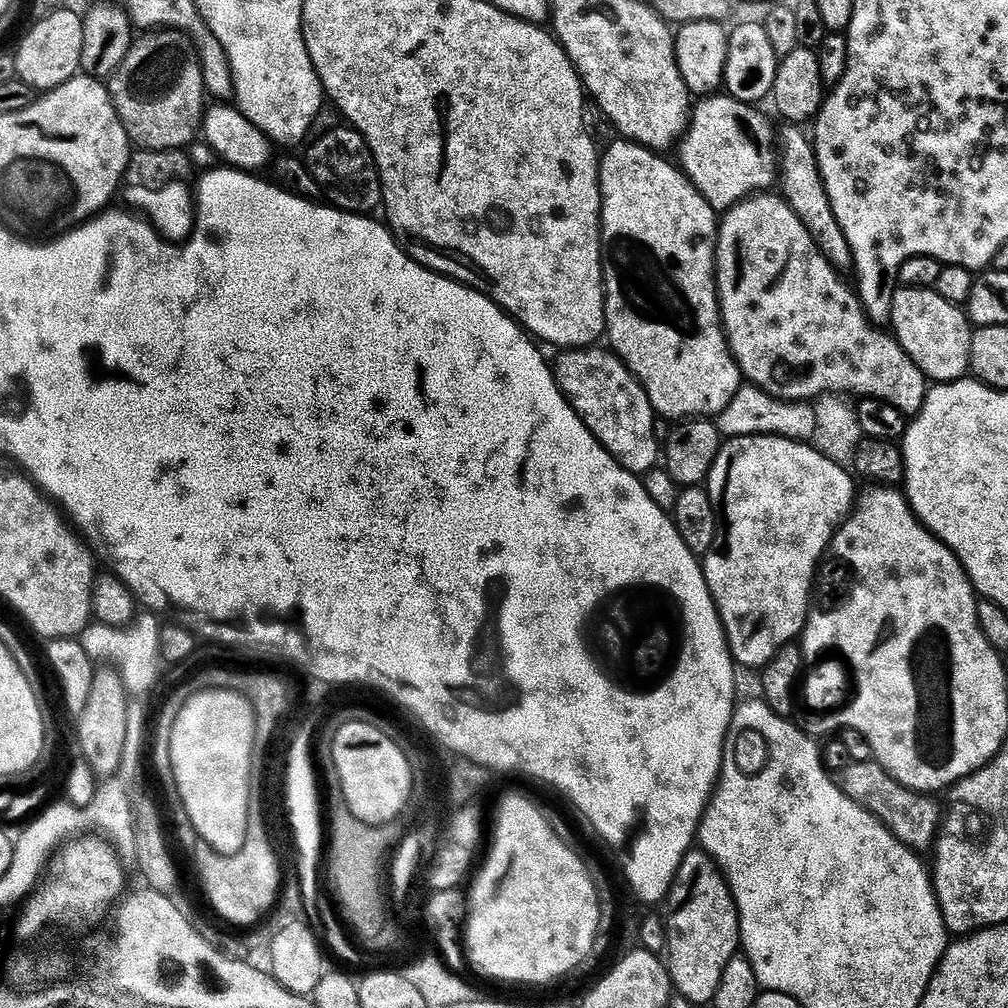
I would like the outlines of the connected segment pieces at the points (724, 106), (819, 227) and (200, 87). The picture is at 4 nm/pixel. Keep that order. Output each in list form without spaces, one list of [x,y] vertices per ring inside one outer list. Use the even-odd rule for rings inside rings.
[[[714,94],[709,98],[701,99],[699,103],[700,105],[697,108],[695,105],[694,111],[691,113],[690,127],[682,140],[682,145],[684,144],[684,149],[680,152],[681,158],[684,159],[682,168],[688,179],[695,184],[696,189],[707,198],[713,208],[727,210],[733,208],[741,200],[747,200],[749,196],[755,196],[765,191],[760,182],[756,182],[760,178],[756,178],[758,172],[754,170],[754,166],[760,166],[760,164],[756,162],[756,158],[750,158],[756,152],[756,150],[752,150],[754,146],[750,146],[750,140],[752,140],[752,134],[754,136],[758,132],[766,134],[764,123],[769,120],[769,117],[765,113],[760,113],[760,110],[753,105],[744,104],[741,100],[733,100],[727,94]]]
[[[792,130],[786,140],[786,162],[783,161],[782,184],[784,189],[782,195],[788,204],[799,214],[802,222],[810,230],[810,234],[816,239],[816,244],[822,250],[822,254],[837,270],[851,269],[854,261],[852,259],[852,247],[838,222],[838,218],[832,209],[830,198],[826,194],[824,180],[820,176],[820,167],[816,164],[816,150],[811,139],[803,136],[803,131]]]
[[[152,30],[144,37],[137,39],[133,43],[132,48],[125,56],[125,60],[121,62],[120,68],[110,76],[110,91],[112,93],[112,101],[116,107],[116,113],[120,115],[120,121],[124,124],[124,129],[128,131],[128,138],[132,141],[137,149],[147,150],[150,152],[170,152],[173,150],[187,149],[187,144],[191,142],[195,136],[199,137],[202,132],[202,125],[206,115],[206,103],[204,104],[204,96],[206,97],[206,89],[204,86],[204,65],[200,62],[199,51],[189,33],[184,30]]]

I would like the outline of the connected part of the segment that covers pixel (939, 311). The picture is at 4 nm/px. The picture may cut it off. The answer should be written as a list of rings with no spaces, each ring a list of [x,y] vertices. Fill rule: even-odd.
[[[900,286],[895,289],[890,301],[892,307],[892,328],[898,343],[904,347],[907,356],[923,370],[925,376],[932,382],[951,382],[962,380],[969,375],[972,363],[972,333],[970,323],[963,307],[951,304],[940,293],[931,288],[910,288]]]

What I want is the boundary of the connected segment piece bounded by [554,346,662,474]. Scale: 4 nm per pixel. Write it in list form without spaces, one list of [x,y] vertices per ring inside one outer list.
[[[600,347],[561,351],[560,357],[554,360],[556,380],[573,410],[596,435],[597,442],[615,456],[627,472],[647,474],[657,467],[662,456],[662,440],[656,437],[657,414],[652,409],[648,391],[633,376],[627,363],[615,351]]]

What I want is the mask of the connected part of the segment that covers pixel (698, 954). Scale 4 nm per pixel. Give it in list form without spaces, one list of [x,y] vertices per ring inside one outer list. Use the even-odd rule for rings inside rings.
[[[704,850],[689,852],[676,873],[671,900],[668,924],[666,920],[666,967],[672,974],[675,991],[692,1004],[711,1005],[726,966],[742,948],[740,911],[716,857]]]

